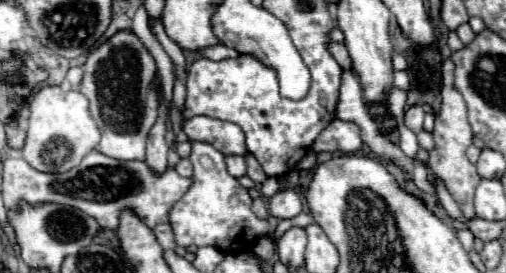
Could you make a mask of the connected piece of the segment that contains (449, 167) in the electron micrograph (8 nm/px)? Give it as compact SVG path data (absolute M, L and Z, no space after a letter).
M450 59L444 61L442 67L442 107L440 107L440 115L436 117L436 127L432 131L436 147L430 151L430 169L446 183L450 195L458 201L464 219L474 219L474 205L472 205L472 197L474 197L474 187L480 183L480 175L476 171L476 167L468 161L466 157L466 149L472 143L472 129L470 123L466 119L466 105L462 95L458 95L458 91L454 91L454 63L450 63Z

